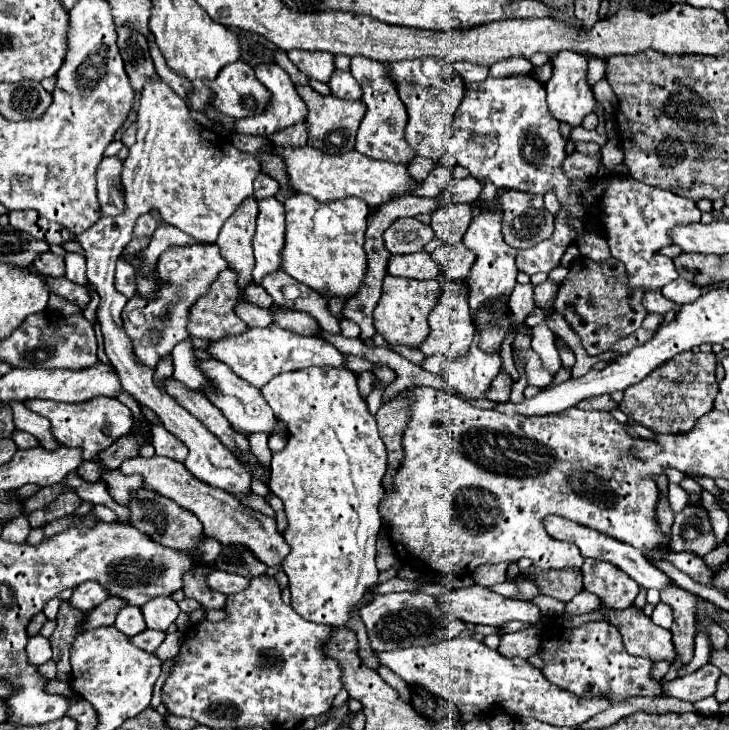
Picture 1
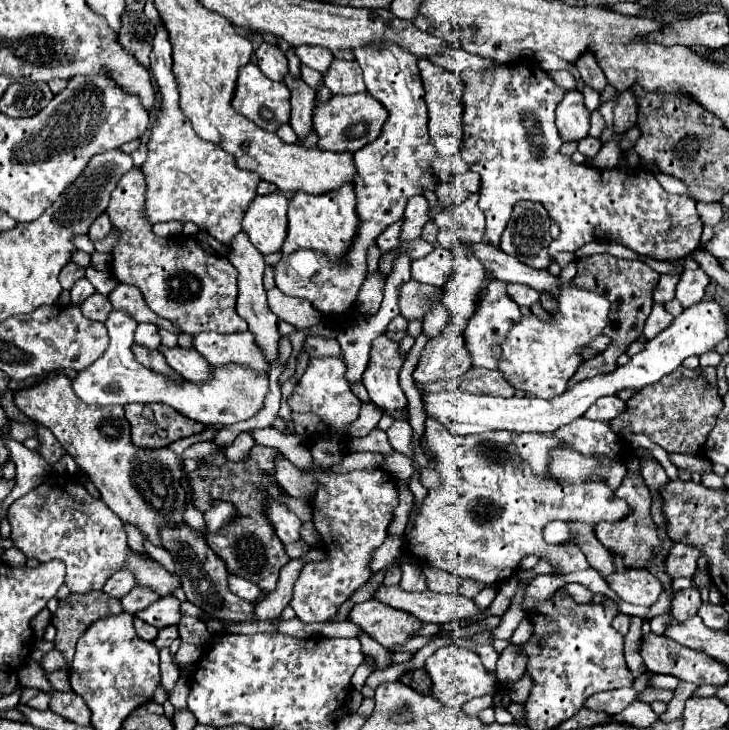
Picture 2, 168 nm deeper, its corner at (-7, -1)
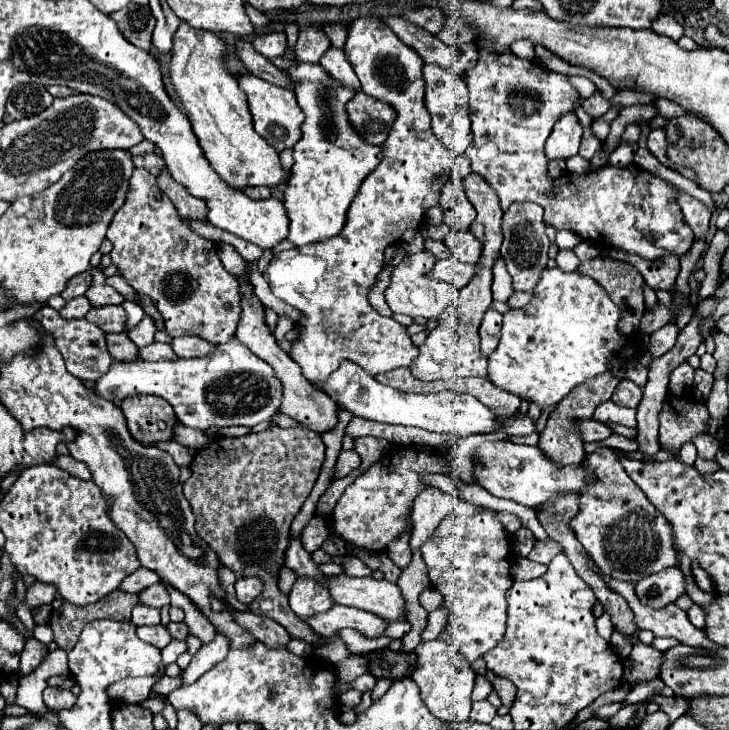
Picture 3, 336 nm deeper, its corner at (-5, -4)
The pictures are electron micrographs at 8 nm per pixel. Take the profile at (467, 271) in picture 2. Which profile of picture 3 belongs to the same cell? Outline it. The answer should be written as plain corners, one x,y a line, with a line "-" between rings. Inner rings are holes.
459,230
449,232
445,244
465,264
477,264
477,260
481,258
483,244
471,232
459,232

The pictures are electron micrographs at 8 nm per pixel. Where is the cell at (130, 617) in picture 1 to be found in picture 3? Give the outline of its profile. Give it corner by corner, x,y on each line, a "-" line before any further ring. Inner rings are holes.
139,626
137,628
137,636
143,640
143,642
149,642
153,644
155,648
165,648
173,638
169,634
169,630
165,626

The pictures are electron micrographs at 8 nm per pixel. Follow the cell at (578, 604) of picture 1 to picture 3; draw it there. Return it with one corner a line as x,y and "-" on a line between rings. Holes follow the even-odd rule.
604,612
597,620
596,620
596,627
598,634
604,638
606,641
609,641
610,636
613,631
613,624
611,622
609,614

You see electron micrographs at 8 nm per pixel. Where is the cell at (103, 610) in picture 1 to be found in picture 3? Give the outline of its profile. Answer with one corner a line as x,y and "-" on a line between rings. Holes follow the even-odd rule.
153,584
151,588
147,588
139,594
139,602
155,606
155,608
163,608
163,606
169,606
171,600
169,600
169,592
163,584

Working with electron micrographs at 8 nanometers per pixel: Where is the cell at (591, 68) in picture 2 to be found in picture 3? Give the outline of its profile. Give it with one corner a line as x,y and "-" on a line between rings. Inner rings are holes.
595,92
593,98
583,100
583,108
585,108
585,112
587,112
591,118
601,118
601,116
611,108
611,104
609,104
605,98
601,98
599,92

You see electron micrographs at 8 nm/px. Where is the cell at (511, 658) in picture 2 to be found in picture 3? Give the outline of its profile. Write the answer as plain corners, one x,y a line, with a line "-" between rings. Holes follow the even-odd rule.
495,678
495,680
493,680
493,688
495,688
495,692
499,694
501,704
509,708
509,706
513,704
513,700
515,700
515,688
513,688
513,682
511,682
511,680

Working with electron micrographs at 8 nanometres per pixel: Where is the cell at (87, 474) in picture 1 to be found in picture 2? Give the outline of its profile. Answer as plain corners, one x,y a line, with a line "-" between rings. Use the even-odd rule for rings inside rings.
155,403
155,405
125,405
125,417
131,423
131,441
135,447
143,449
159,449
167,447
169,443
201,433
205,425
187,419
179,411
171,409
169,405
-
143,407
149,407
155,415
155,421
147,421
141,417

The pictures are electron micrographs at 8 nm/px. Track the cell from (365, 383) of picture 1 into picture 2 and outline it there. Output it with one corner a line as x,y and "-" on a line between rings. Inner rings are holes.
367,401
367,403
363,405
359,417
351,423
351,427
349,427
347,431
349,431
351,435
355,435
355,437
365,437
365,435
379,423
381,415
383,415
381,407
377,407
373,401

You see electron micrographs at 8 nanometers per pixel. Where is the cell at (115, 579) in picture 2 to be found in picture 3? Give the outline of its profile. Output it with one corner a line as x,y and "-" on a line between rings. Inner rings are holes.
139,568
135,570
131,576
127,576
121,584
121,590
129,592
129,594
139,594
141,590
153,586
155,582
159,582
159,576
147,568

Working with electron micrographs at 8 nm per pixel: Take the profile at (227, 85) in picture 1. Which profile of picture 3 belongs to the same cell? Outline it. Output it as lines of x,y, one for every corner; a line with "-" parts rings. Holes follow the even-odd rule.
241,76
239,78
239,88
247,94
249,98
249,110
253,114
255,130
261,138
267,140
269,146
273,146
277,152
283,152
287,148
293,148
301,140
301,124
305,120
303,110
297,104
297,98
291,90
269,84
267,80
259,80
257,76

